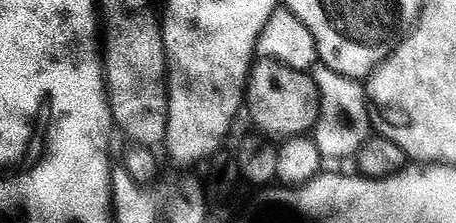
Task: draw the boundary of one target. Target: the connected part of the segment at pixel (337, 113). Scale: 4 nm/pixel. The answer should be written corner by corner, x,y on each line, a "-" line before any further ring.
317,63
311,74
319,89
319,119
313,130
318,150
328,160
354,158
370,140
373,131
366,88
358,80
341,76
322,63

